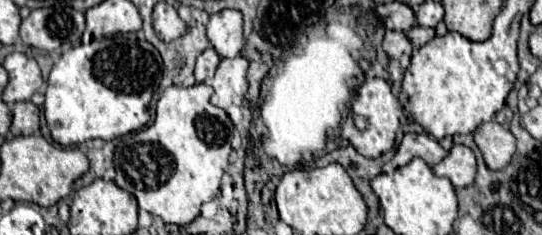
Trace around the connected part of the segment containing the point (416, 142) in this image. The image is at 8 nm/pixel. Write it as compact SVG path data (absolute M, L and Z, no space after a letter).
M405 133L403 141L397 147L397 153L393 157L393 167L401 167L407 165L413 157L421 157L429 167L437 165L443 157L447 155L447 151L441 149L441 145L427 137L427 135L417 135L417 133Z

